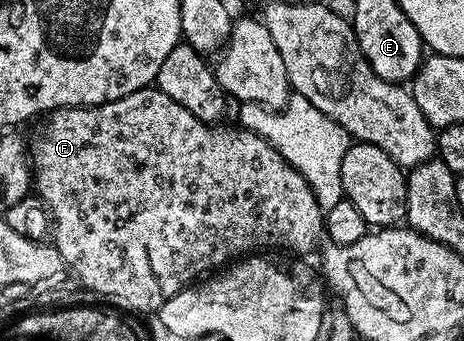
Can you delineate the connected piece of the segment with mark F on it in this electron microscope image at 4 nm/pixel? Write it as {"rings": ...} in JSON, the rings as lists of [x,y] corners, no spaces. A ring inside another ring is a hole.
{"rings":[[[146,87],[139,91],[131,91],[131,95],[123,95],[123,99],[115,99],[114,101],[105,101],[101,105],[86,105],[84,107],[62,107],[52,110],[40,122],[41,126],[37,129],[37,142],[31,145],[31,181],[35,186],[36,196],[41,198],[41,202],[45,204],[51,218],[51,244],[57,248],[59,255],[63,255],[65,265],[69,268],[70,274],[74,278],[77,277],[90,289],[93,293],[98,293],[101,297],[106,297],[109,301],[114,301],[118,305],[116,308],[130,309],[133,313],[153,313],[156,314],[163,307],[163,303],[167,303],[167,299],[171,299],[173,295],[179,295],[179,291],[188,289],[198,279],[204,278],[206,275],[212,274],[214,271],[220,270],[222,267],[228,266],[230,263],[236,262],[238,259],[244,258],[246,255],[256,254],[258,251],[273,251],[269,249],[290,249],[290,254],[305,255],[301,253],[309,253],[317,245],[317,240],[323,237],[323,211],[319,207],[319,203],[315,199],[315,195],[311,191],[311,187],[300,171],[295,167],[291,167],[291,163],[287,163],[283,159],[283,155],[279,155],[279,151],[275,151],[275,147],[271,147],[271,143],[267,143],[267,139],[260,137],[258,133],[252,133],[251,130],[244,127],[236,127],[237,129],[224,129],[221,123],[206,123],[195,119],[195,115],[191,115],[191,111],[187,111],[187,107],[179,107],[179,103],[175,103],[175,99],[171,99],[171,95],[163,95],[163,91],[156,87]]]}

